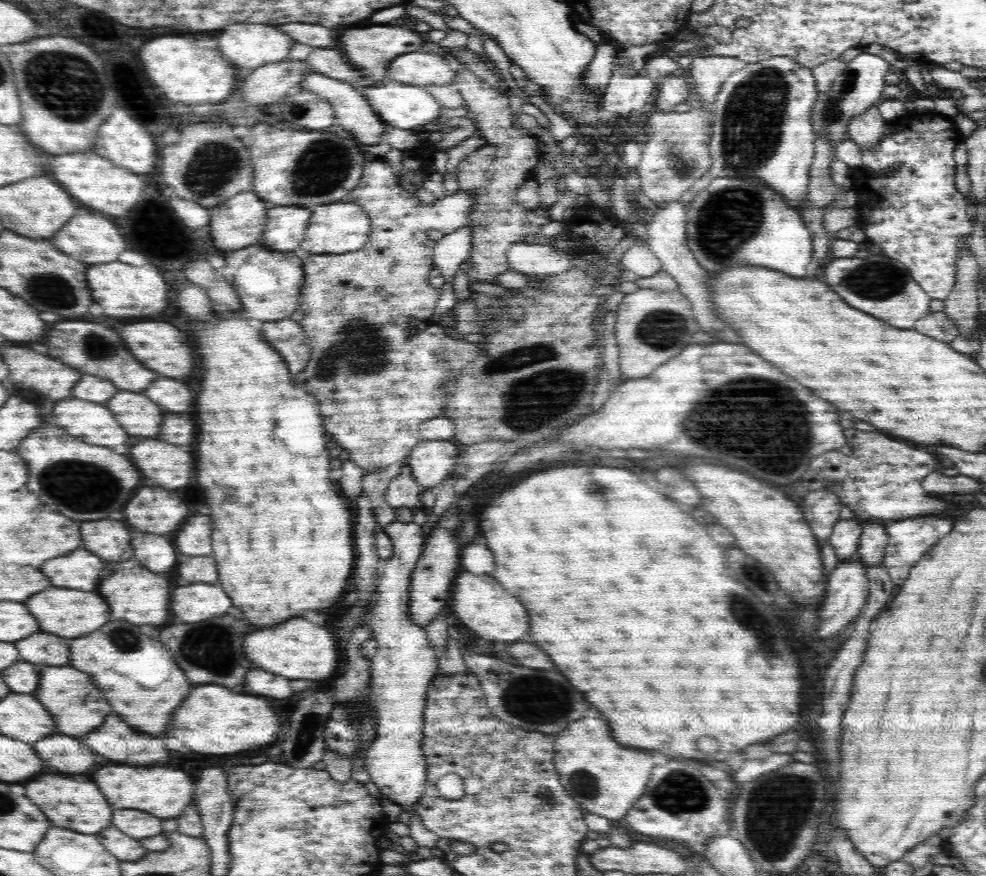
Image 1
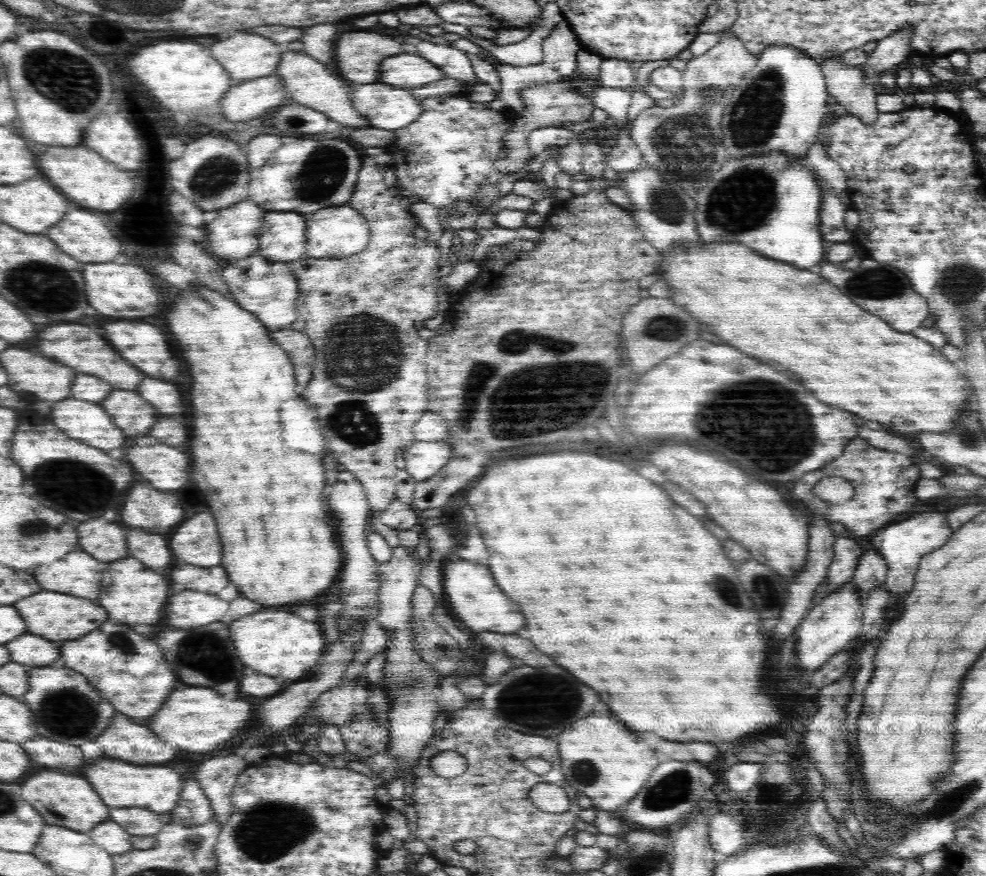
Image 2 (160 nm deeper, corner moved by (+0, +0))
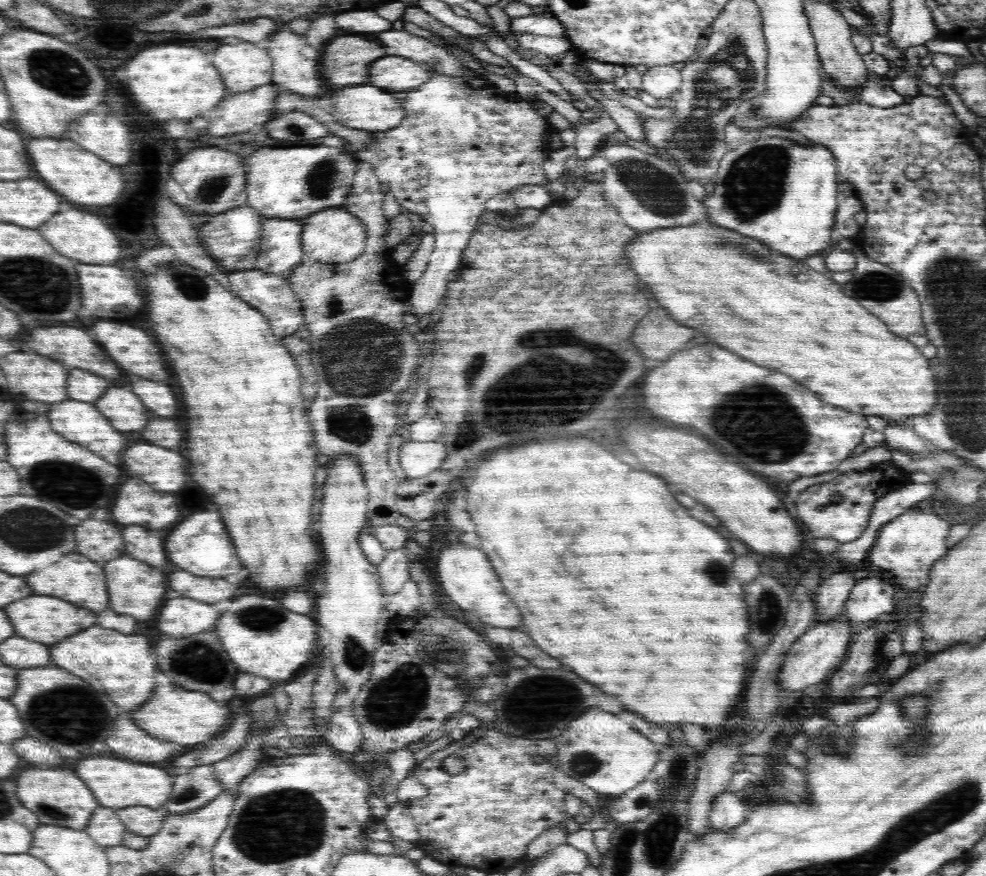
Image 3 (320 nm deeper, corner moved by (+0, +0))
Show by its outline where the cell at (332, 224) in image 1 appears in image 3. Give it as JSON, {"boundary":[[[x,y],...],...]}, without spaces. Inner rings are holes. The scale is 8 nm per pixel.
{"boundary":[[[328,208],[304,218],[302,249],[305,259],[325,264],[351,262],[366,248],[368,239],[366,225],[350,211]]]}

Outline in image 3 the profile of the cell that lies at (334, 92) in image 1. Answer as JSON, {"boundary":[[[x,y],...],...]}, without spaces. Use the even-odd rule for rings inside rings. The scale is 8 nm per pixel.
{"boundary":[[[276,22],[280,26],[280,30],[274,33],[272,37],[268,37],[260,41],[256,45],[264,47],[269,51],[270,58],[273,59],[273,84],[278,88],[289,90],[291,93],[302,94],[302,96],[320,96],[324,92],[324,82],[320,76],[320,68],[318,68],[318,60],[320,60],[320,52],[312,46],[308,46],[305,37],[294,33],[292,22]]]}

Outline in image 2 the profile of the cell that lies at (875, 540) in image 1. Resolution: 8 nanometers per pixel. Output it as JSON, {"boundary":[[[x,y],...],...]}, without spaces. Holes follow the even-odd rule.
{"boundary":[[[873,549],[866,551],[859,558],[850,585],[858,587],[863,600],[872,588],[885,586],[887,570],[886,561],[881,554],[876,554]]]}

